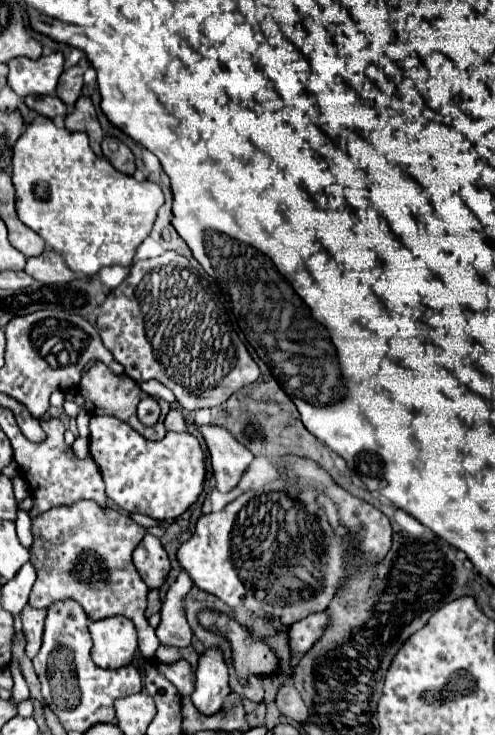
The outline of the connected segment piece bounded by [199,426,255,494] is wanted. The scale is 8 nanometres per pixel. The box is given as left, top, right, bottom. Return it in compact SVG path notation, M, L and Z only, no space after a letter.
M199 426L199 430L205 436L211 454L217 490L227 494L239 484L241 476L245 474L255 456L243 444L239 444L227 430L219 426Z

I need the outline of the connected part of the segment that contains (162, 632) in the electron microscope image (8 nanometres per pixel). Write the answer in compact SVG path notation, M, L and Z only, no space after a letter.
M181 572L177 582L167 592L167 598L161 608L161 624L157 628L157 638L163 646L185 648L191 644L193 632L183 612L183 598L191 590L191 586L191 576L187 572Z

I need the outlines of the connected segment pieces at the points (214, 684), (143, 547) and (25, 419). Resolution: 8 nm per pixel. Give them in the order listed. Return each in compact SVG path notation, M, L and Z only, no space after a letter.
M205 650L199 658L195 690L191 694L191 702L201 714L213 716L223 708L223 700L229 696L227 678L227 664L221 650Z
M147 534L137 546L137 550L133 552L133 562L139 576L149 588L161 588L171 570L171 564L169 564L167 552L161 546L161 540L151 534Z
M11 406L11 410L15 412L17 424L21 428L21 432L31 440L31 442L41 442L45 438L45 432L39 426L39 420L35 420L29 410L25 406Z

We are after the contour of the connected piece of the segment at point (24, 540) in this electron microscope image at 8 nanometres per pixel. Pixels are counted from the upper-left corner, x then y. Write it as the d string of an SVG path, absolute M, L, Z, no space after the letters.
M19 510L19 516L17 516L17 536L19 536L19 542L31 550L31 544L33 544L33 534L31 534L31 518L27 512L21 512Z

